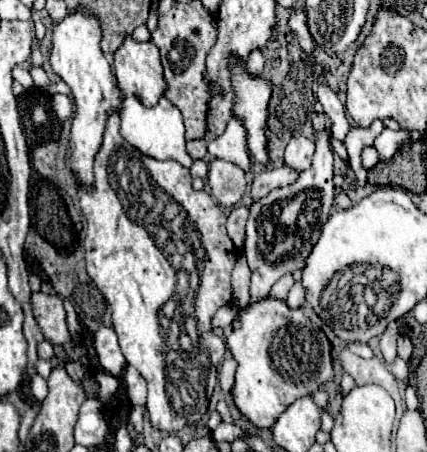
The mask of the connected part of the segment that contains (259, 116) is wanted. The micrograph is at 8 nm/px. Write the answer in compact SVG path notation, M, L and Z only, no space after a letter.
M232 63L232 81L236 91L234 115L242 115L246 119L248 131L248 151L254 153L258 163L268 163L266 149L266 119L268 119L268 101L270 101L270 85L262 77L250 77L248 71Z

